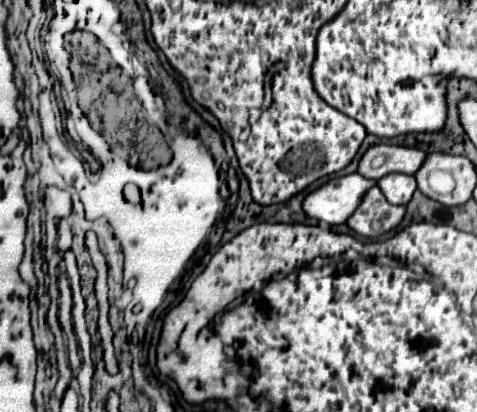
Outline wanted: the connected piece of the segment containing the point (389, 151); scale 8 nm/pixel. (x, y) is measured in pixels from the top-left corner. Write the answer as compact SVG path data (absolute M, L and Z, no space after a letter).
M376 144L370 146L358 164L358 174L370 180L380 180L386 174L402 172L402 174L416 174L416 170L424 162L424 152L418 148L406 146L390 146L390 144Z

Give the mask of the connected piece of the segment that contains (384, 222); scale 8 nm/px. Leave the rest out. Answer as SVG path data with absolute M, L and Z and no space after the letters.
M372 186L356 208L356 214L348 218L348 226L364 238L380 238L400 224L404 212L404 206L390 204L384 198L382 190L378 186Z

